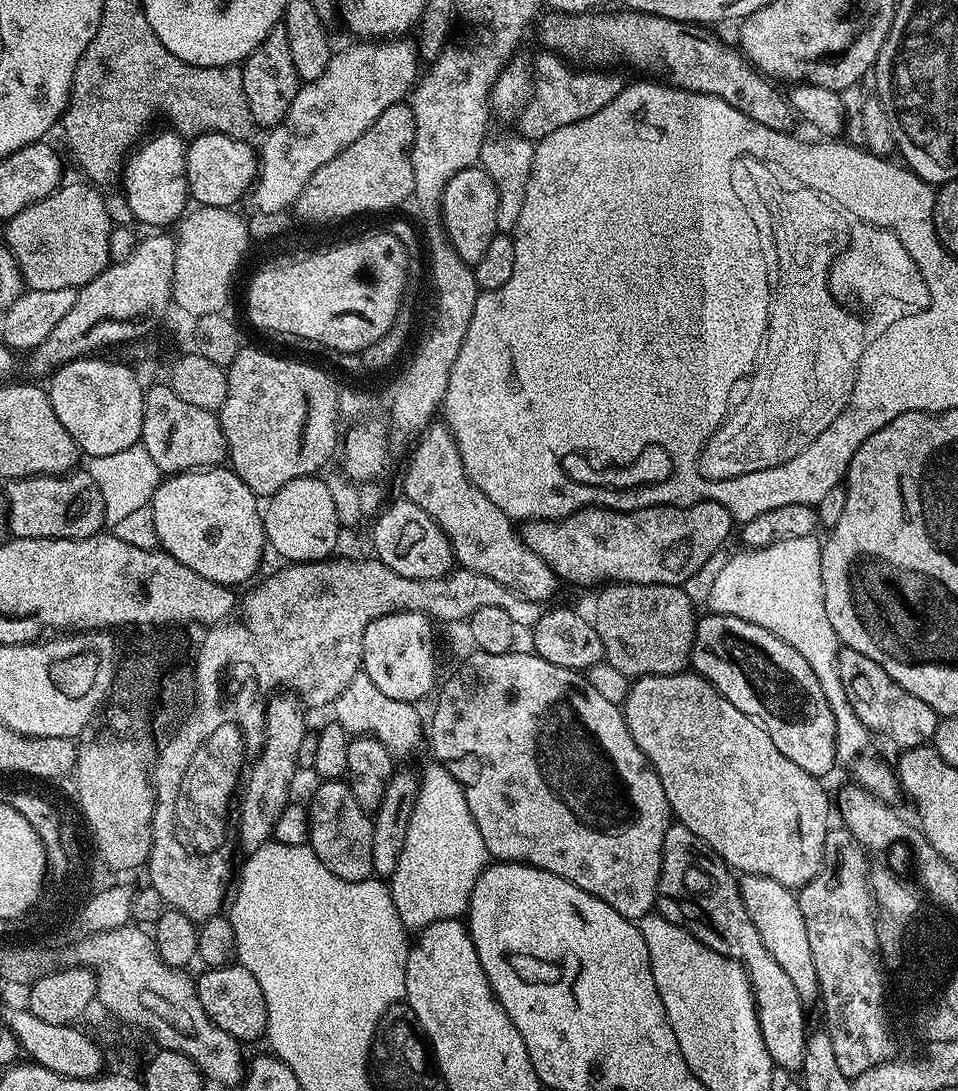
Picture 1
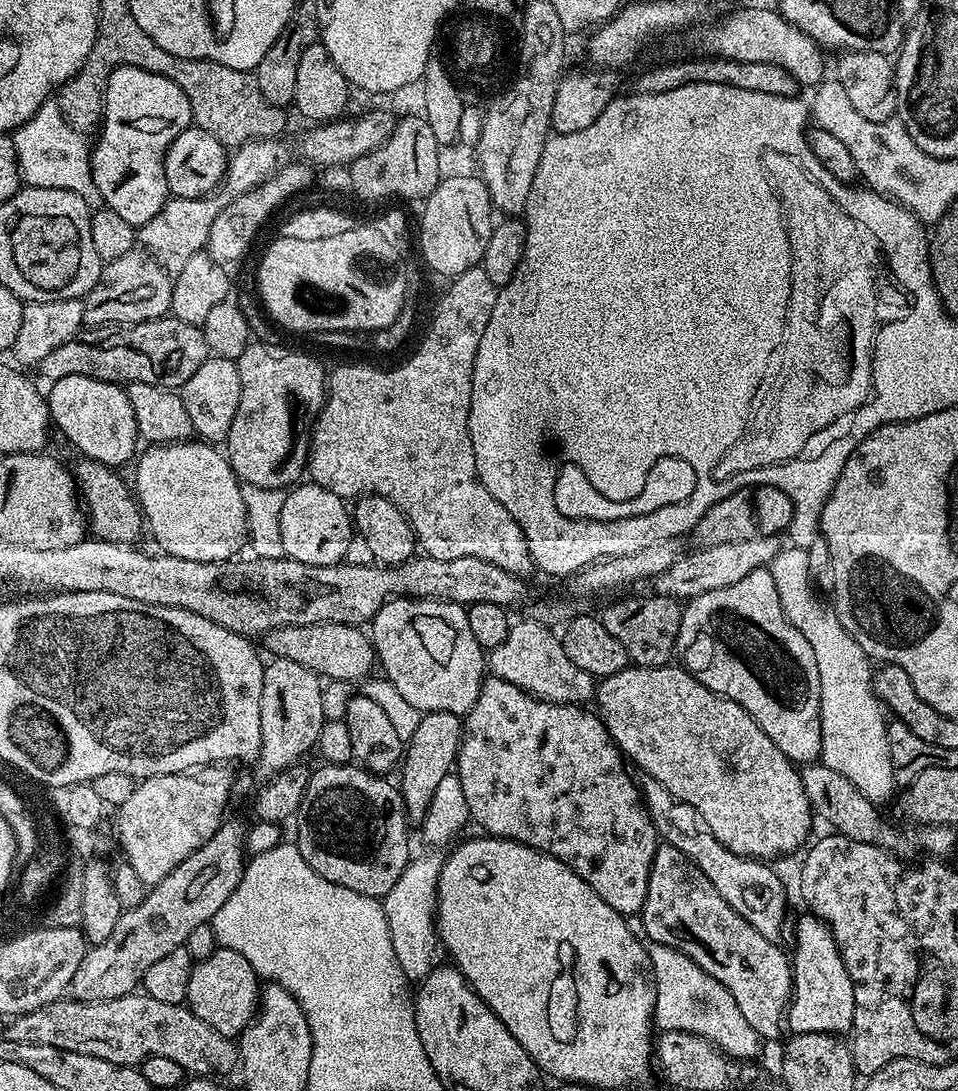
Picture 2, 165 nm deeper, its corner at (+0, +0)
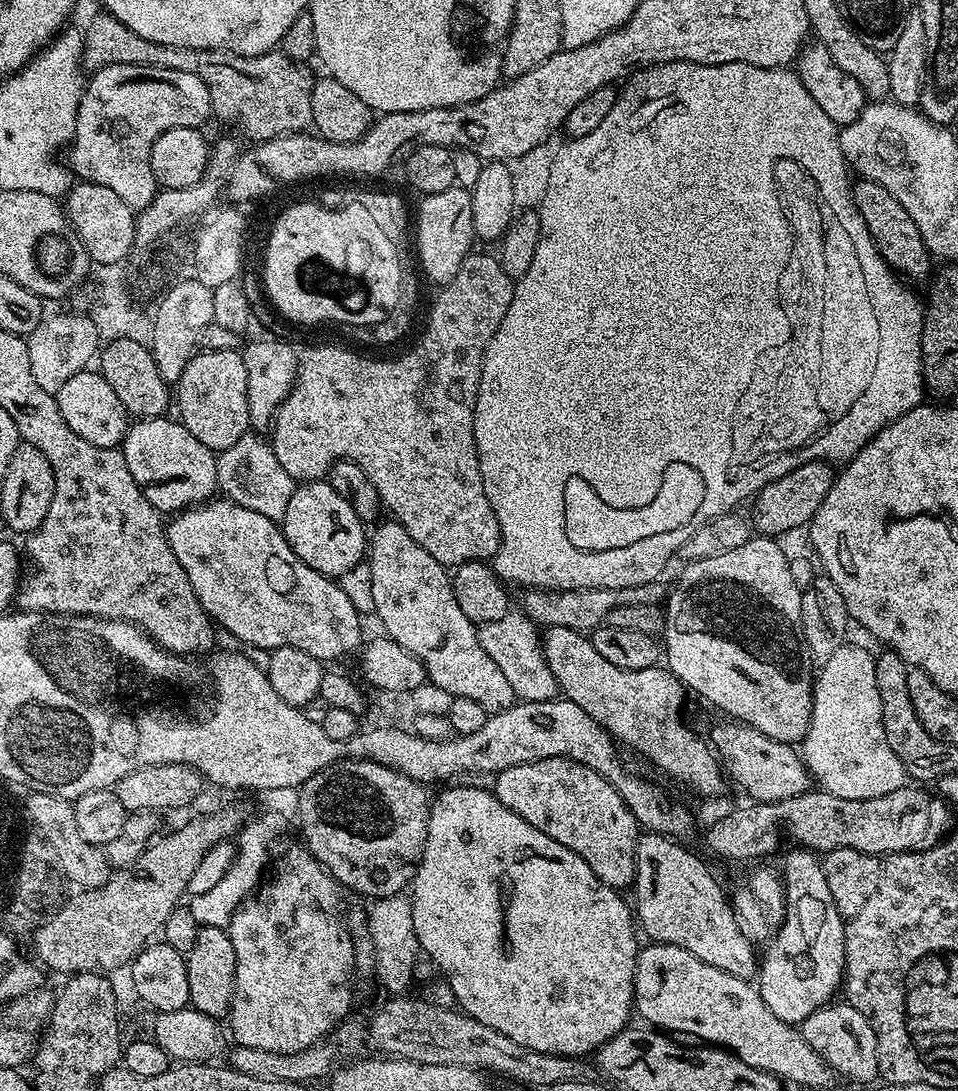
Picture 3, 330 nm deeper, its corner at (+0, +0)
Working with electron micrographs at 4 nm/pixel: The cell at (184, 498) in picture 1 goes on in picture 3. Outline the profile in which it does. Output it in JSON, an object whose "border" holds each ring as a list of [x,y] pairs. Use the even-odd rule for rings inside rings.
{"border":[[[167,415],[140,418],[129,427],[124,435],[122,451],[126,458],[126,466],[130,466],[130,474],[134,474],[134,482],[146,494],[146,498],[161,514],[175,514],[183,512],[197,504],[203,504],[217,495],[216,484],[216,456],[179,419],[168,420]]]}

